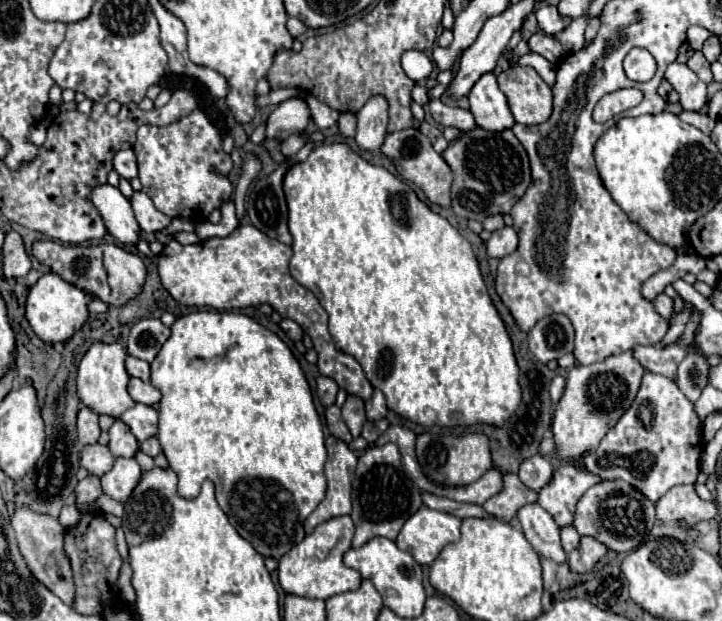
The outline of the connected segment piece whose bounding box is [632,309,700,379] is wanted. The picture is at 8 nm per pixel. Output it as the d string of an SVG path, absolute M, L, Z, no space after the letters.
M696 309L694 317L686 323L686 329L676 345L668 345L664 349L658 345L636 345L632 353L646 371L660 373L674 379L678 363L690 353L690 341L694 339L694 331L698 323L700 323L700 311Z

